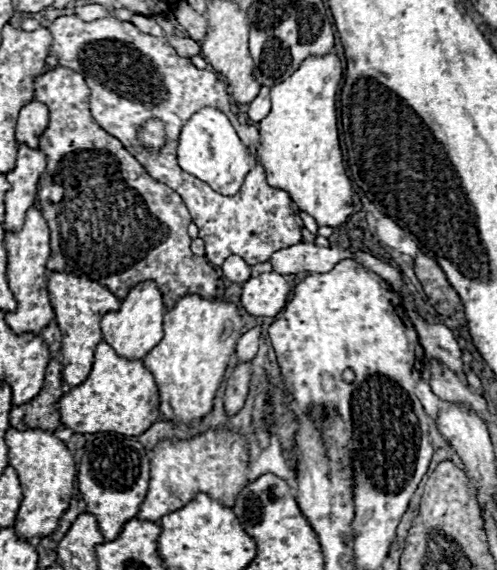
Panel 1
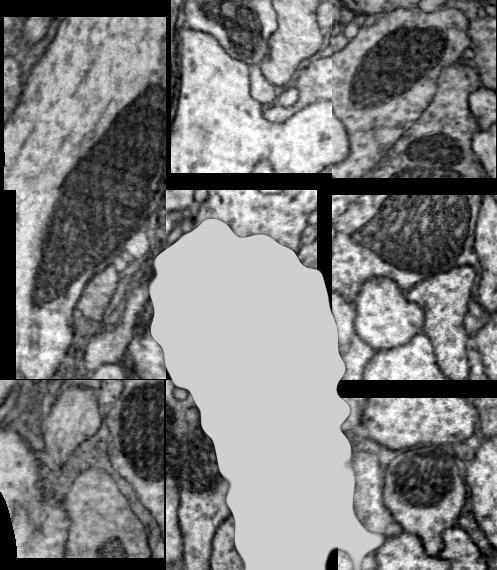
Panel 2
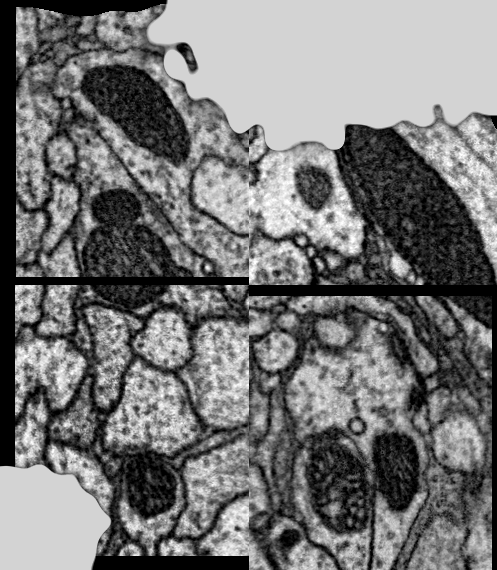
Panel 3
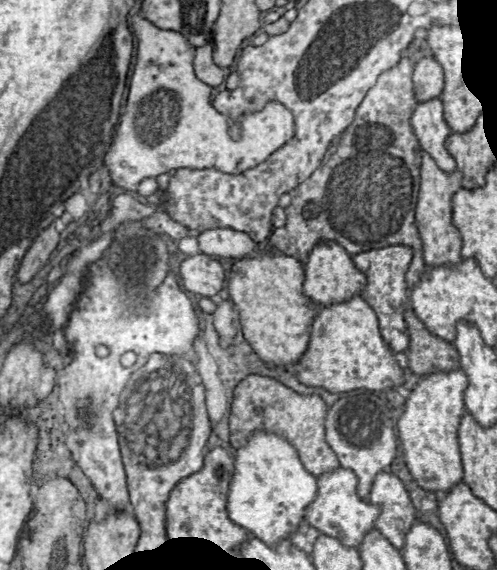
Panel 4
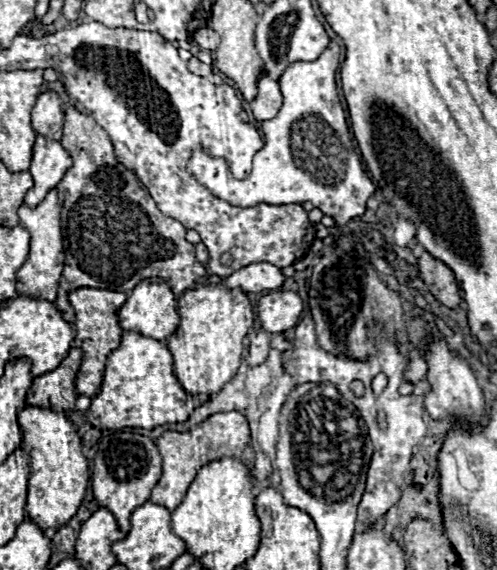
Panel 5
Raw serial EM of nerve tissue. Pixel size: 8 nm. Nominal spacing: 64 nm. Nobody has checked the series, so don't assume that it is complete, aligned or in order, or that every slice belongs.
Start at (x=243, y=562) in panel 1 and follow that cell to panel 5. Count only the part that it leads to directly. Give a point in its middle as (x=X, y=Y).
(x=218, y=520)

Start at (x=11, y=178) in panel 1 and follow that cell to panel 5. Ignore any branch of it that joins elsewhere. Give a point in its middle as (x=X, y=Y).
(x=51, y=160)

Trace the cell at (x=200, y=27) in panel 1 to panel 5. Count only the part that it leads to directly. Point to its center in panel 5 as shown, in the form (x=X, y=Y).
(x=206, y=38)

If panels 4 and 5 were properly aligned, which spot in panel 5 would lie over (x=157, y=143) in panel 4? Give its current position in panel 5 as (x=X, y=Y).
(x=320, y=177)

